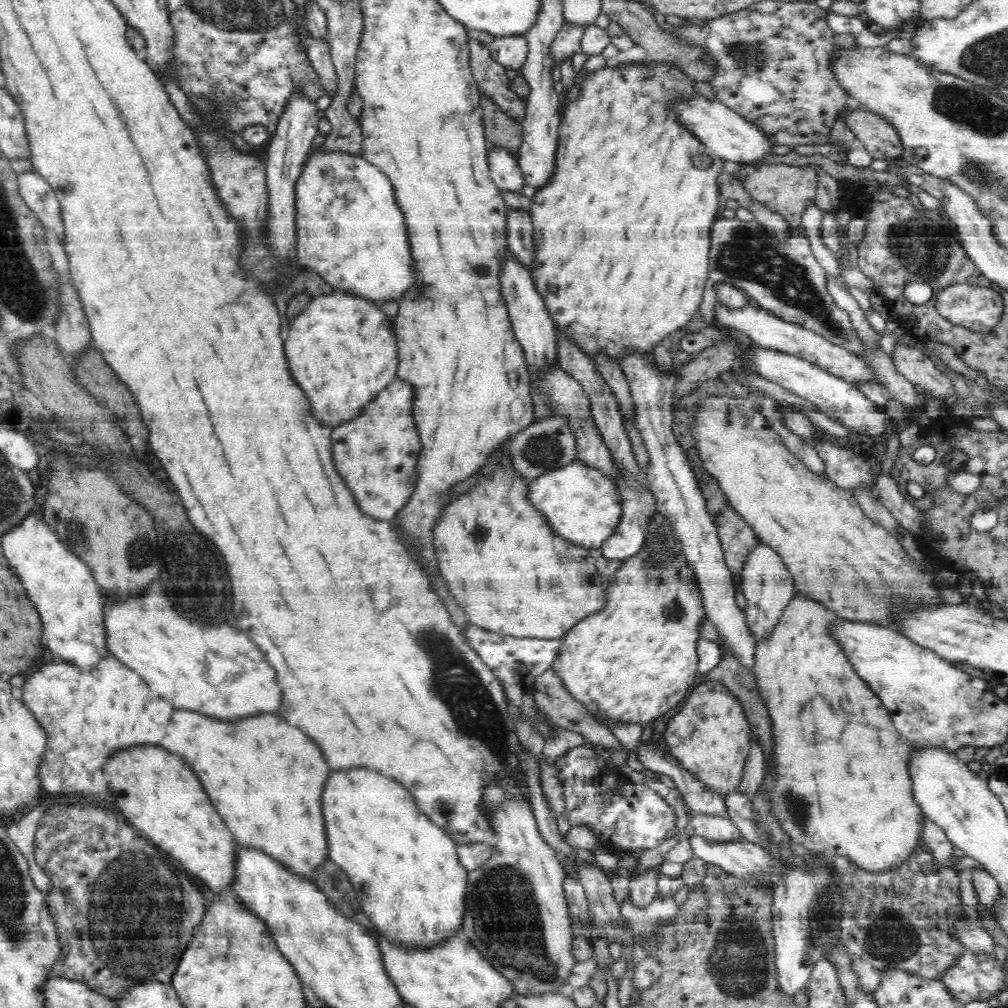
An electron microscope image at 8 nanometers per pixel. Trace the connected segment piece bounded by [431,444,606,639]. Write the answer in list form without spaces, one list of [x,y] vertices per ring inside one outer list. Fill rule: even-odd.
[[[508,444],[500,446],[490,455],[490,458],[484,463],[484,468],[478,472],[480,478],[476,480],[476,484],[466,492],[462,492],[462,496],[456,496],[456,500],[446,504],[442,514],[435,520],[435,524],[431,528],[435,559],[439,564],[440,575],[446,580],[454,600],[466,611],[472,624],[490,632],[503,633],[516,638],[562,639],[578,621],[605,606],[606,579],[597,571],[597,560],[590,555],[590,549],[576,546],[564,537],[560,538],[554,527],[550,525],[548,517],[542,514],[540,509],[536,510],[530,504],[530,500],[528,500],[530,480],[518,475],[516,469],[512,470],[512,460],[510,460],[510,454],[506,454],[506,448],[508,448]]]

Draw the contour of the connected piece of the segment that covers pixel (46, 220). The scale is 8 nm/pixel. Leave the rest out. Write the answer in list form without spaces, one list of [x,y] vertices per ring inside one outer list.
[[[35,169],[18,174],[19,194],[37,214],[38,220],[58,235],[64,243],[64,221],[60,214],[60,203],[52,187]]]

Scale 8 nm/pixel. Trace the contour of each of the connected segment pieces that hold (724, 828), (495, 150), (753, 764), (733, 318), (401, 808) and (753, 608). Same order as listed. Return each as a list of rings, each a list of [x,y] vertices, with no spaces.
[[[693,813],[688,817],[687,830],[690,834],[702,835],[710,840],[740,839],[742,836],[732,820],[722,816]]]
[[[501,146],[488,147],[489,173],[494,184],[506,192],[522,193],[525,180],[517,157]]]
[[[752,735],[750,738],[751,748],[747,755],[744,772],[742,772],[742,782],[738,785],[738,792],[742,795],[752,796],[756,794],[759,787],[763,785],[766,775],[766,758],[764,750],[755,741]]]
[[[721,303],[715,305],[714,318],[724,324],[725,327],[733,328],[748,335],[752,339],[752,344],[770,348],[771,350],[790,354],[798,358],[807,360],[810,364],[815,364],[818,368],[829,372],[832,376],[843,378],[846,382],[858,384],[862,382],[877,382],[874,371],[870,369],[868,359],[846,351],[845,348],[835,346],[827,342],[822,336],[801,327],[793,322],[786,322],[779,316],[774,316],[769,311],[752,308],[747,305],[742,309],[728,309]]]
[[[370,768],[332,772],[322,794],[322,813],[328,858],[346,872],[364,915],[378,933],[402,947],[430,948],[461,932],[469,870],[460,863],[453,837],[434,822],[422,820],[414,796],[400,782]]]
[[[761,542],[758,548],[754,548],[752,552],[746,555],[746,560],[741,568],[740,585],[747,600],[746,607],[743,610],[746,624],[753,632],[757,644],[758,640],[770,636],[774,624],[778,622],[779,616],[782,616],[783,608],[796,594],[793,576],[783,558],[769,545]]]

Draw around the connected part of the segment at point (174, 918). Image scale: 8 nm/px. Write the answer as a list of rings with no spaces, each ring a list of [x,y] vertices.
[[[98,799],[92,801],[76,800],[52,805],[43,815],[35,832],[35,861],[52,882],[52,890],[44,895],[47,910],[52,915],[54,927],[57,930],[58,947],[61,948],[58,952],[57,961],[51,966],[52,976],[82,981],[109,999],[117,999],[118,996],[122,996],[122,992],[126,992],[126,988],[147,981],[162,981],[171,984],[171,976],[178,966],[178,956],[182,956],[182,948],[186,948],[186,944],[190,942],[190,936],[194,934],[194,929],[200,924],[208,907],[204,906],[204,894],[200,892],[200,888],[196,884],[192,884],[184,872],[174,868],[174,864],[168,866],[166,864],[168,858],[164,856],[164,851],[158,850],[156,845],[148,844],[142,835],[138,828],[132,826],[121,812],[114,811],[111,803],[100,802]]]

